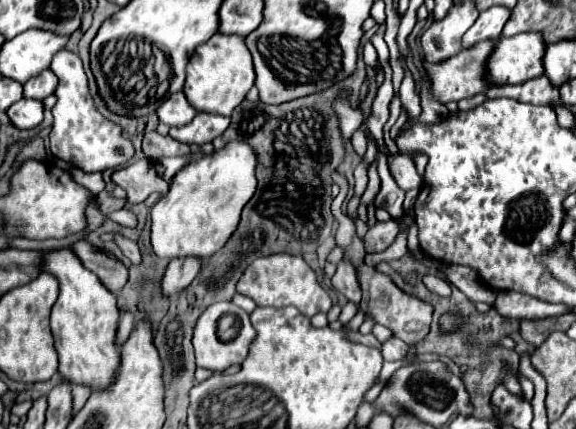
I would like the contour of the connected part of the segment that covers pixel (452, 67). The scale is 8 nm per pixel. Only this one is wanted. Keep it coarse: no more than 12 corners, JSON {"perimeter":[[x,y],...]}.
{"perimeter":[[493,41],[423,63],[439,103],[485,89],[483,67]]}

